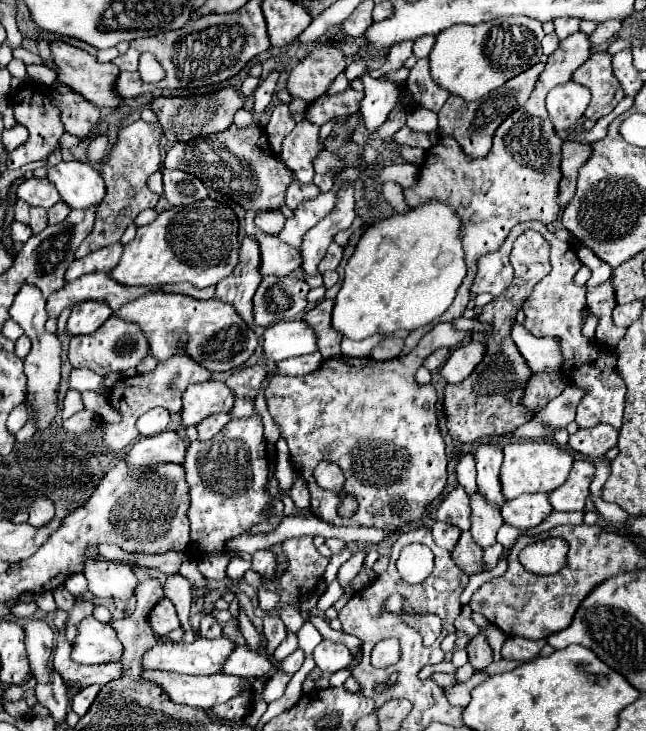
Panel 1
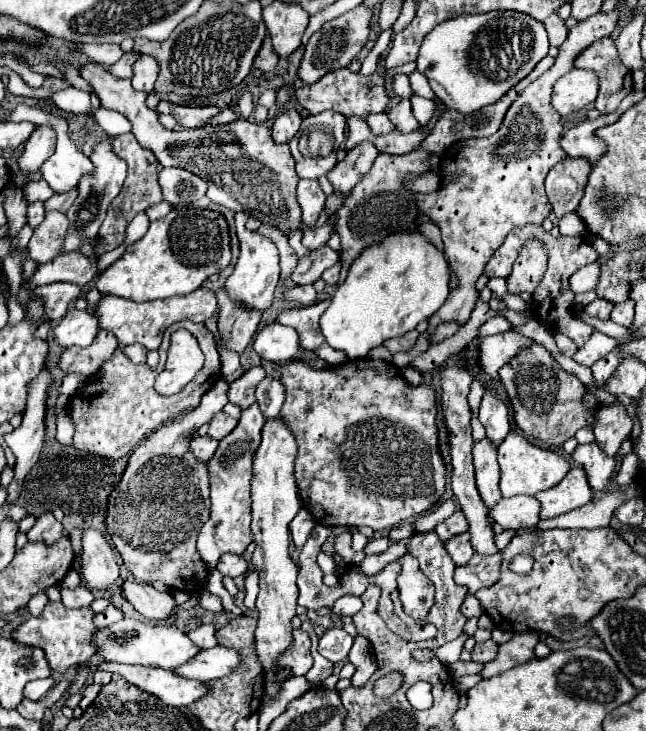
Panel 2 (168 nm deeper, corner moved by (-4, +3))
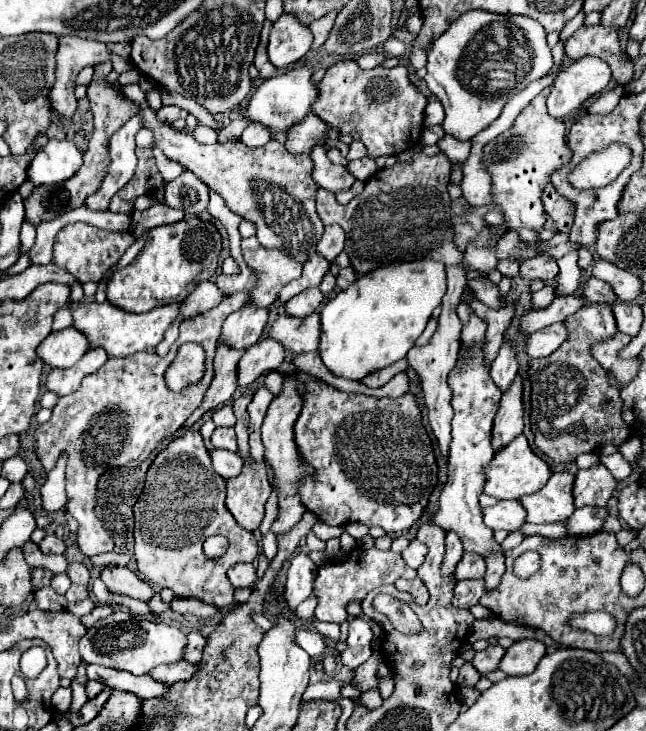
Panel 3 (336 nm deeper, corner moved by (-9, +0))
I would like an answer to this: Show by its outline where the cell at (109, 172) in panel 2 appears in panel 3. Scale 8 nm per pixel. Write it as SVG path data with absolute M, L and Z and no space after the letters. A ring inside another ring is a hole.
M134 115L132 119L128 119L112 137L108 143L108 151L110 151L110 165L108 165L108 173L104 175L104 181L100 185L100 189L96 193L92 193L90 197L86 197L84 207L90 211L108 211L108 203L110 199L134 177L134 169L136 169L136 143L134 143L134 135L136 131L142 127L140 119Z

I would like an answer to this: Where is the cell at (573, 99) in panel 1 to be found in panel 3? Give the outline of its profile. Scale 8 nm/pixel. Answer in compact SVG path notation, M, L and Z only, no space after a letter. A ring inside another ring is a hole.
M582 57L560 73L548 97L548 111L562 119L578 111L590 97L606 89L610 83L610 69L598 57Z

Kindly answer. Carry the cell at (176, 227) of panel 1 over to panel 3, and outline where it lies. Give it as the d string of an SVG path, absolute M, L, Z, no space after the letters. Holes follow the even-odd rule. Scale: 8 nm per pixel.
M198 217L182 219L172 225L160 225L148 231L138 257L116 271L108 281L108 301L130 313L146 313L158 305L184 301L198 283L210 281L222 251L222 235L212 221Z

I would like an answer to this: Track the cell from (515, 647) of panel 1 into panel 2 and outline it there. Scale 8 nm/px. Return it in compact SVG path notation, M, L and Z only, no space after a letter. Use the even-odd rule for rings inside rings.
M521 632L515 634L509 642L505 642L503 646L499 646L499 654L493 662L485 664L483 668L483 678L491 678L497 676L501 672L511 670L517 664L529 662L535 658L535 644L539 642L535 632Z

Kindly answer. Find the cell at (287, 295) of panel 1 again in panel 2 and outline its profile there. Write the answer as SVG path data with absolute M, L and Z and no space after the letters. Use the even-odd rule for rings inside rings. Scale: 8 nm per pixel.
M309 284L309 286L293 286L293 288L287 292L287 298L293 300L293 302L297 302L297 304L301 304L301 306L313 304L315 296L317 296L317 292L315 292L315 288L313 288L311 284Z

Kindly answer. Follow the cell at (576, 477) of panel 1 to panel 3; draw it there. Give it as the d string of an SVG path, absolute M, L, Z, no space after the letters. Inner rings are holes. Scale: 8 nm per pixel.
M568 471L554 473L550 481L532 495L520 499L524 509L528 511L528 523L554 523L566 521L576 505L572 505L572 479L576 475Z

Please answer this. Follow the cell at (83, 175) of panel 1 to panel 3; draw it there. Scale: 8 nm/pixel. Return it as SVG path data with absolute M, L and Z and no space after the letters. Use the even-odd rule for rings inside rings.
M48 141L48 145L34 157L28 167L28 179L34 185L60 183L76 175L82 165L82 153L72 141Z

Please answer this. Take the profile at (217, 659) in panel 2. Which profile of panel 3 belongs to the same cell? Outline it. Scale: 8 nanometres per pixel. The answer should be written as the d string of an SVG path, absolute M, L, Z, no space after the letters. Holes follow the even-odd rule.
M178 661L178 663L168 663L168 665L158 665L150 671L150 675L162 683L178 683L178 681L188 681L188 677L196 675L200 671L200 665L190 665L188 661Z

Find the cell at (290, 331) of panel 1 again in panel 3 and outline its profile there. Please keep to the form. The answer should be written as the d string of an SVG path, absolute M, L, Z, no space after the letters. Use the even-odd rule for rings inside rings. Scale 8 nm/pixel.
M264 337L256 345L248 347L244 357L238 363L238 385L246 387L252 381L256 381L264 371L274 371L282 365L286 357L286 349L278 345L278 341L272 341L270 337Z

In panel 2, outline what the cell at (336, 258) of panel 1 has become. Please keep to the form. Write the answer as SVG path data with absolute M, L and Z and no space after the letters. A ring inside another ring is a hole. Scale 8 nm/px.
M321 246L313 252L309 252L307 256L299 258L297 268L291 274L293 284L303 286L303 284L313 284L315 280L321 278L321 274L331 268L333 264L339 262L339 252L331 250L329 246Z

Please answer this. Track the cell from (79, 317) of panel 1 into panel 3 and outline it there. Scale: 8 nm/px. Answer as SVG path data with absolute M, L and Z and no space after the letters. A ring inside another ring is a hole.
M74 325L62 331L52 331L38 347L38 355L42 357L42 361L60 369L72 367L86 351L88 339L84 339L84 333L80 333Z

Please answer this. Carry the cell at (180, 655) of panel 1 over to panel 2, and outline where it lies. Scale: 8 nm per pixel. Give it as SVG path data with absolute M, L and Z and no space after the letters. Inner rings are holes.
M123 618L111 626L99 628L93 634L95 644L95 656L99 656L105 662L121 662L121 664L139 664L139 666L151 666L151 668L165 668L173 670L175 666L181 666L183 662L191 660L199 650L195 650L193 642L187 638L185 632L177 630L169 624L147 624L133 618Z

